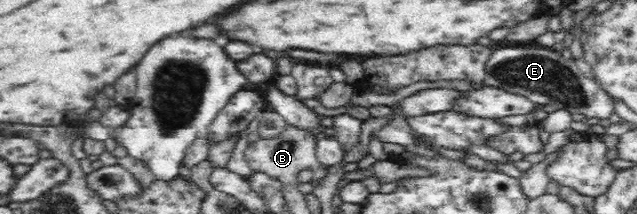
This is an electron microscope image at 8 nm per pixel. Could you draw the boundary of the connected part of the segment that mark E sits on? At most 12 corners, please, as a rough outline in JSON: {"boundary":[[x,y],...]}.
{"boundary":[[538,45],[488,56],[483,85],[607,119],[617,103]]}

